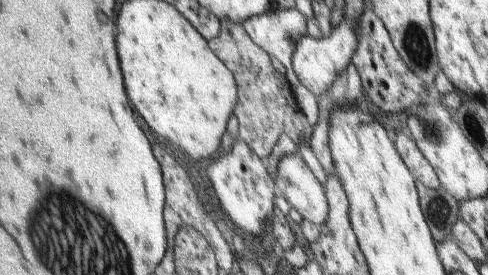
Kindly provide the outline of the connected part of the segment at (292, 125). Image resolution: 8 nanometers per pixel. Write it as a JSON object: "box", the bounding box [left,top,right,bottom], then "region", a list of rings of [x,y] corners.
{"box":[209,22,314,160],"region":[[[221,22],[221,34],[209,41],[210,47],[234,72],[238,82],[239,100],[234,114],[239,122],[238,139],[245,141],[263,160],[271,156],[281,134],[287,134],[299,150],[303,143],[312,144],[314,126],[299,108],[285,76],[273,66],[270,54],[263,50],[239,23]]]}

